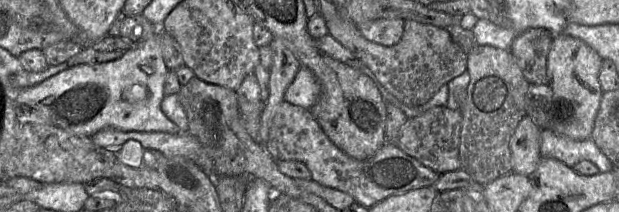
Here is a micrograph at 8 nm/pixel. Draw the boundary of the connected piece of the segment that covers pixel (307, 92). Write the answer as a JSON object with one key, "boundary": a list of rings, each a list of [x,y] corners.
{"boundary":[[[301,66],[284,94],[284,101],[310,109],[319,99],[321,85],[313,72]]]}

